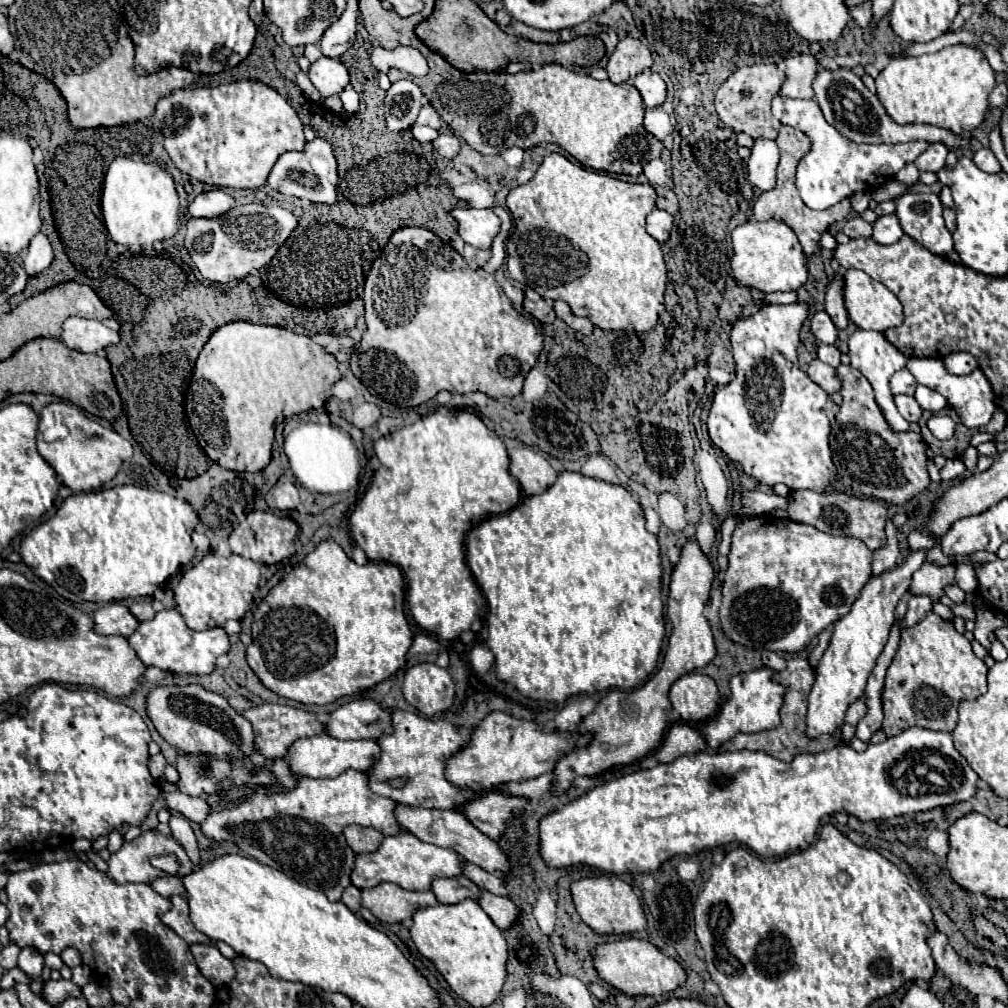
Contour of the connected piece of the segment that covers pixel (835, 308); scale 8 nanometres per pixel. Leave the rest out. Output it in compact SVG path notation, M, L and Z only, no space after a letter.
M841 275L835 277L835 281L827 287L827 295L825 295L825 311L831 317L831 321L835 323L837 329L845 329L849 323L845 305L843 305L843 281Z

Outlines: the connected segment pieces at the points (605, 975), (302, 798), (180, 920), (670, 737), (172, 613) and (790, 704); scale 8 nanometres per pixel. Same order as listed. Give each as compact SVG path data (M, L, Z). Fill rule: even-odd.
M633 937L599 945L593 951L593 963L599 977L625 995L665 995L675 991L687 979L685 969L673 957L663 955L653 943Z
M349 769L335 779L299 777L299 785L293 791L275 789L269 795L261 789L237 807L209 813L201 829L215 841L235 843L245 855L283 871L287 877L301 881L301 885L323 891L329 901L339 901L341 893L351 885L349 875L355 867L355 853L347 845L343 829L355 823L379 829L383 835L397 835L403 829L397 823L395 807L397 801L379 797L369 789L365 771Z
M171 897L171 911L165 913L161 919L165 925L169 925L181 939L185 939L189 945L195 945L195 943L205 943L205 945L211 945L213 941L203 935L201 931L195 929L193 921L189 919L189 903L185 897Z
M679 723L679 725L673 725L669 729L665 741L653 753L653 757L659 763L669 763L669 761L675 761L681 755L699 753L699 751L705 751L705 749L707 749L707 743L705 743L703 735L697 729Z
M163 609L151 621L143 621L129 637L131 647L137 657L147 667L161 667L171 673L189 673L189 675L207 675L215 669L219 655L229 651L229 637L223 627L213 627L205 631L191 631L177 609Z
M789 659L787 669L777 673L777 677L775 677L779 683L783 683L787 687L785 703L783 703L783 709L781 709L781 725L777 729L771 729L771 731L765 731L765 733L737 735L735 739L721 745L717 751L763 751L763 753L769 753L775 759L781 759L781 761L789 763L799 753L819 753L819 751L841 745L841 739L839 739L841 731L837 731L833 737L821 737L821 741L809 741L805 737L805 733L801 733L801 729L805 729L805 705L807 705L809 689L813 685L813 677L815 677L815 669L811 669L807 659Z

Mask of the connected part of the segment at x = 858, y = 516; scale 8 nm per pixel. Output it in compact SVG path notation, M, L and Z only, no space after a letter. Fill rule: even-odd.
M797 491L789 493L789 519L805 525L813 525L823 533L843 535L843 537L857 537L861 539L871 551L885 545L885 521L887 509L877 501L851 497L845 493L813 493L813 491Z

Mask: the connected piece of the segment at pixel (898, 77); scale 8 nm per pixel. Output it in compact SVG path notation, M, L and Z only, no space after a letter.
M955 45L931 55L891 59L875 79L875 85L877 97L893 121L901 125L925 123L951 133L963 133L973 131L985 121L989 111L989 93L995 87L995 71L981 51Z

